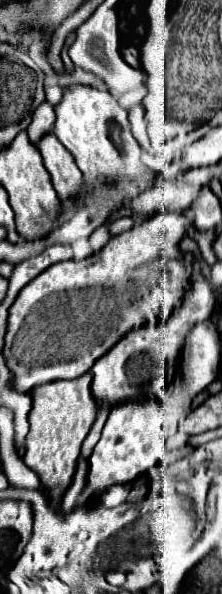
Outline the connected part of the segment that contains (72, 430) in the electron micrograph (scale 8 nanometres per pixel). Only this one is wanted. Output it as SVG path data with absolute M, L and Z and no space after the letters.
M86 373L84 377L76 377L72 381L52 381L48 385L40 385L32 389L32 409L28 413L30 431L26 437L26 455L24 463L34 469L42 485L48 489L50 497L58 503L62 497L62 487L68 487L72 483L72 475L76 471L76 461L80 457L82 441L86 439L96 413L98 413L98 401L92 397L92 375Z

